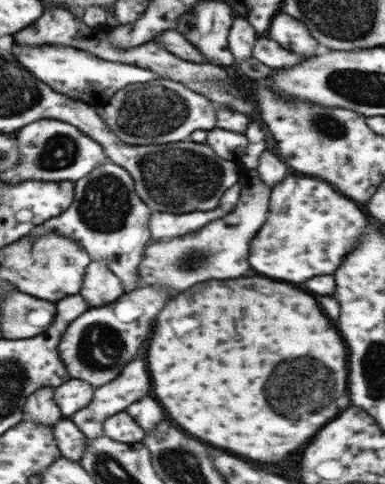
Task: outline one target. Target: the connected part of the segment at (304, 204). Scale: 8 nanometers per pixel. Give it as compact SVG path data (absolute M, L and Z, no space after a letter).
M291 172L271 190L265 225L249 243L249 265L261 275L295 283L315 275L334 275L345 255L361 242L368 216L329 182Z

